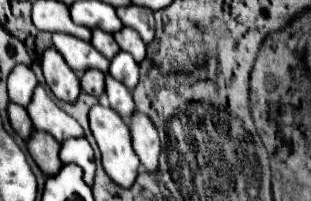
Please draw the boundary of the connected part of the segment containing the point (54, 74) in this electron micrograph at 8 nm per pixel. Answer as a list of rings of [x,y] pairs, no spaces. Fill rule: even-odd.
[[[54,48],[44,50],[44,54],[40,56],[40,66],[46,84],[50,86],[56,98],[64,102],[74,102],[78,98],[80,94],[78,76],[72,70],[68,70],[68,64],[64,62],[64,58],[60,58],[60,52],[56,52]]]

